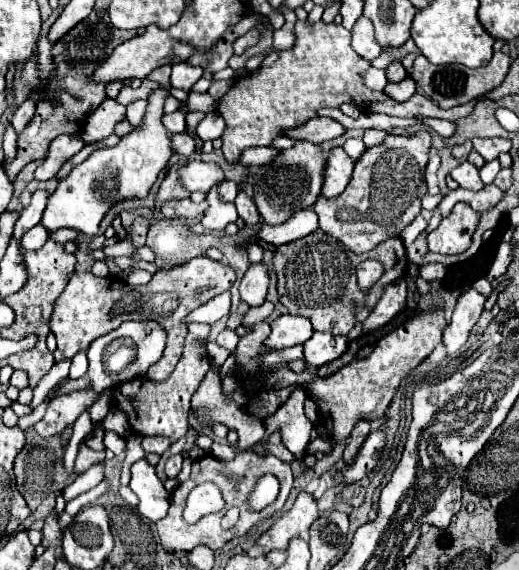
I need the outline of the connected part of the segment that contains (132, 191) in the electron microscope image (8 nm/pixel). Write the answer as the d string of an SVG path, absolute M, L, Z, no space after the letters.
M158 88L148 98L148 110L144 116L144 124L138 130L132 130L128 136L120 140L114 148L104 148L92 152L82 164L78 164L64 180L60 180L58 188L48 198L42 226L46 230L58 228L74 228L88 236L96 236L100 220L104 218L110 204L124 198L144 198L152 184L156 182L158 172L168 164L173 151L170 150L170 132L162 126L162 106L168 96L168 90Z

